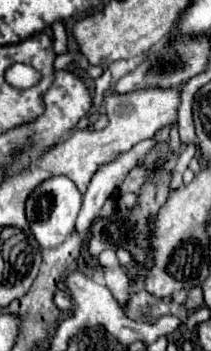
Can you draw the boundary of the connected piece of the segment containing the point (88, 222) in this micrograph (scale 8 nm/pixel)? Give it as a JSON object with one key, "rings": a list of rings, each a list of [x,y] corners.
{"rings":[[[154,139],[134,145],[128,153],[122,153],[112,165],[104,165],[104,169],[100,169],[100,173],[96,173],[96,177],[92,177],[88,191],[84,193],[82,211],[76,221],[76,233],[86,235],[90,231],[90,227],[98,219],[102,205],[112,197],[114,189],[118,189],[120,181],[130,173],[130,169],[136,167],[136,163],[144,159],[144,155],[148,153],[148,149],[152,145],[154,145]]]}

